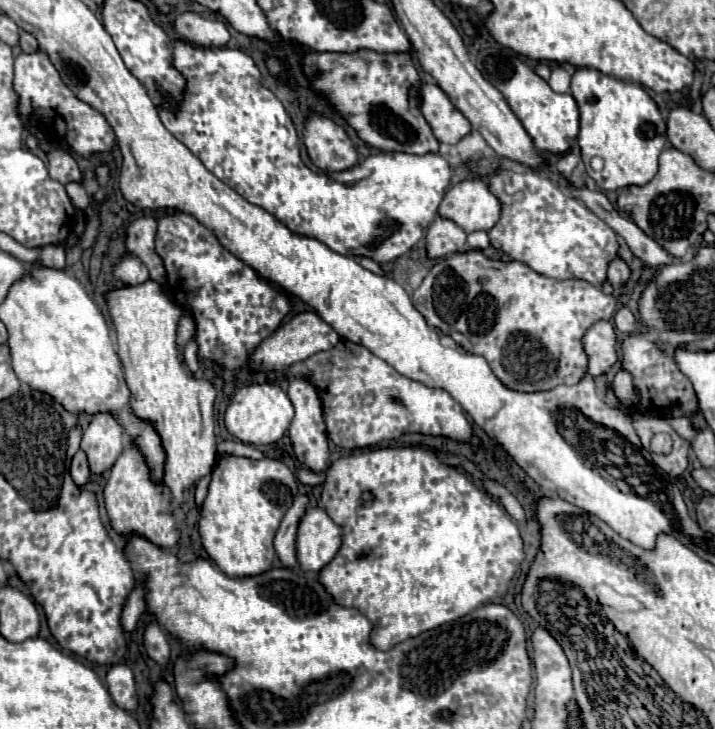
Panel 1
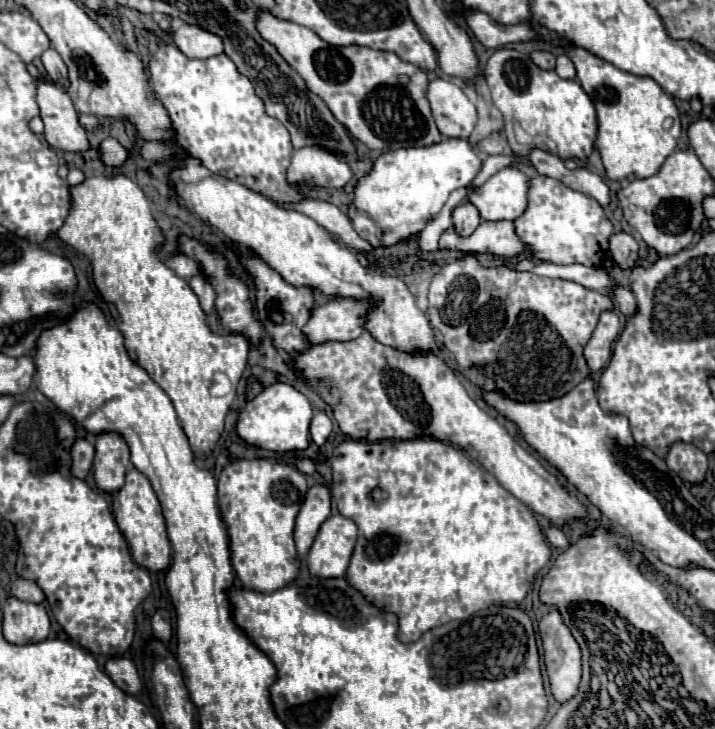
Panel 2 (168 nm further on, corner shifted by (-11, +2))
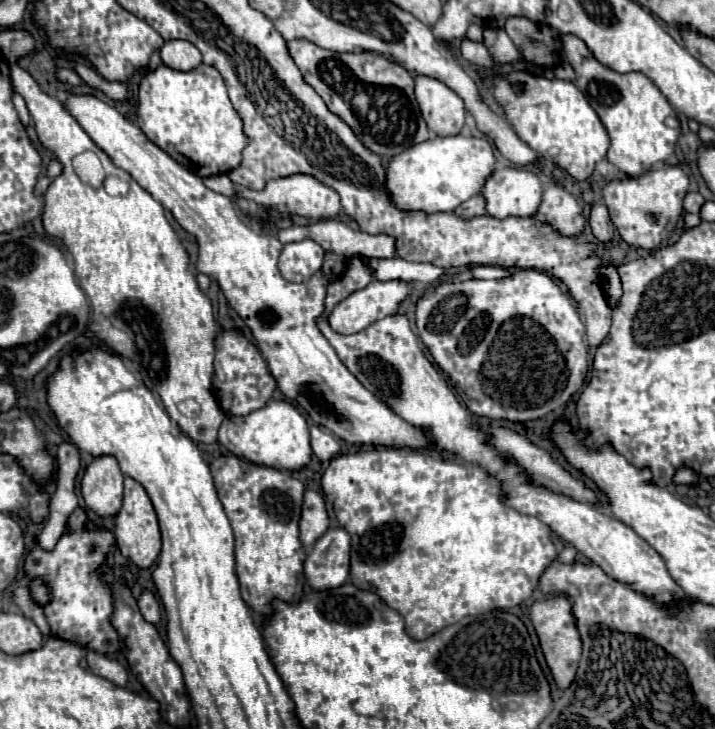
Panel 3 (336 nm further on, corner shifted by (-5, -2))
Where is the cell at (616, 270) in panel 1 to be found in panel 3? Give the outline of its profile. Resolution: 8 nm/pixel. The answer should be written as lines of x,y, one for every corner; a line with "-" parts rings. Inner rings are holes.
591,204
591,214
589,214
589,226
599,242
607,242
613,236
613,224
607,214
605,204

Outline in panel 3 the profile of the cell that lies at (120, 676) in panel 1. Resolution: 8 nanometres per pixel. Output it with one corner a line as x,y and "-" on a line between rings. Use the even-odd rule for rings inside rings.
87,652
87,664
93,674
113,680
113,684
121,684
121,686
127,684
127,672
117,660
105,658
103,654
97,654
97,652

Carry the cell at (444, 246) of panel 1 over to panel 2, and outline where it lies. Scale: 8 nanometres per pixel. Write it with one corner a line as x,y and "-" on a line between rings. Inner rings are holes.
465,202
465,204
459,204
455,210
453,210
453,228
457,234
461,236
471,236
475,232
475,228
481,224
481,218
479,218
479,210

